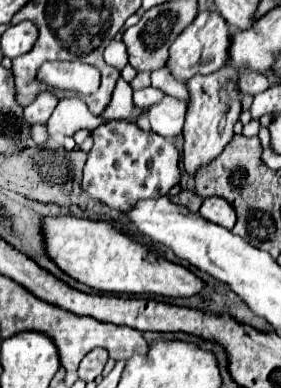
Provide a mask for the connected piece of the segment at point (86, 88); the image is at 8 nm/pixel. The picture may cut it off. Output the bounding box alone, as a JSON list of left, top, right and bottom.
[39,62,99,94]

